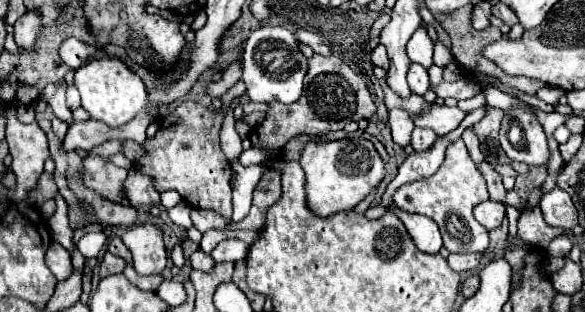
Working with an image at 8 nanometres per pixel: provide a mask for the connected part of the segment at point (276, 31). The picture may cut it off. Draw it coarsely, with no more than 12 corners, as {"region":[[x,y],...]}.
{"region":[[284,26],[246,42],[242,82],[254,102],[292,104],[308,60]]}

